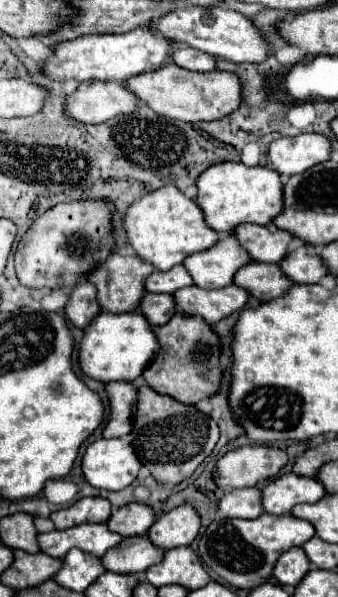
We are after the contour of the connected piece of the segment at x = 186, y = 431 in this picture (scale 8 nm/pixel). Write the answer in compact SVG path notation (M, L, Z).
M143 384L139 388L139 402L133 432L129 434L129 442L137 452L141 464L151 470L153 478L161 484L179 484L189 478L197 466L213 452L219 440L217 422L199 412L195 406L181 404L171 396L157 394L151 386Z

